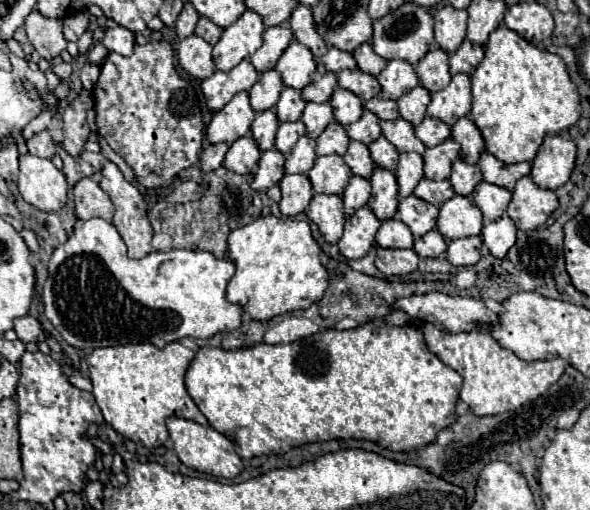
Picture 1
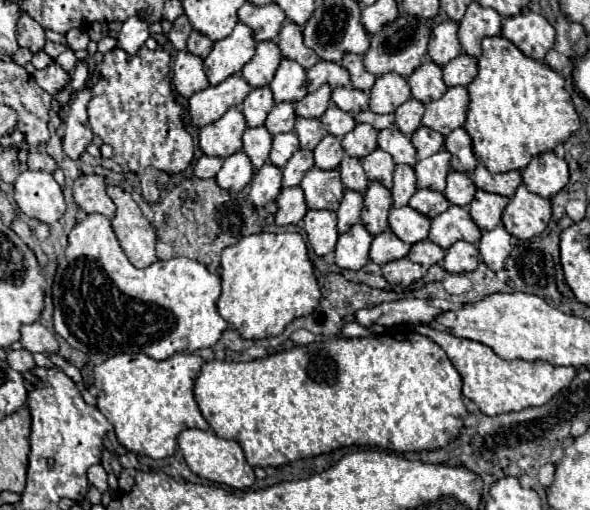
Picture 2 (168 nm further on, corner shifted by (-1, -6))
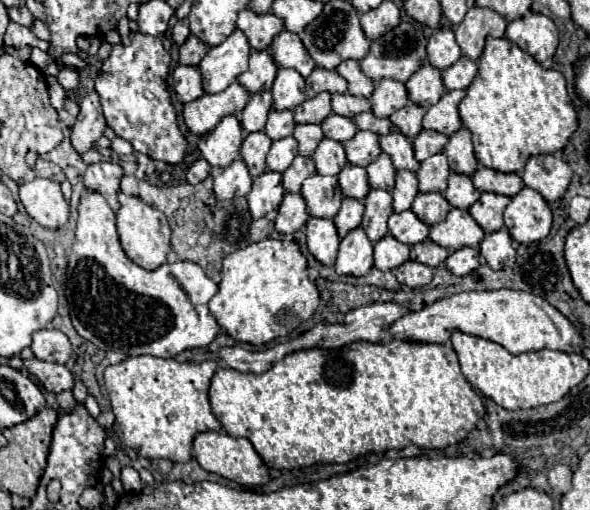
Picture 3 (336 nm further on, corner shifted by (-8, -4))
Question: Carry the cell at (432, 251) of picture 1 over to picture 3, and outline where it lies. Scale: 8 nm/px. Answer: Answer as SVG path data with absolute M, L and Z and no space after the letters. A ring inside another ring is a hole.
M430 238L420 242L420 244L414 244L412 246L412 252L410 252L410 258L416 260L416 262L422 262L426 266L432 266L436 268L438 264L442 264L446 258L448 258L448 250L436 242L432 242Z

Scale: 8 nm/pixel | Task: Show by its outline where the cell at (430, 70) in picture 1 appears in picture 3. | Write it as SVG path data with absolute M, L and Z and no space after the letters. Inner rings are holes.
M424 64L406 82L406 90L414 104L418 104L422 108L430 108L446 92L444 82L442 82L442 72L430 64Z

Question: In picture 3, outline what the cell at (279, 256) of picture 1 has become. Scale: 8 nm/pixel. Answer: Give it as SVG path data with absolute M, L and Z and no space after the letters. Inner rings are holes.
M264 238L224 258L220 290L210 300L210 312L234 340L260 346L298 330L318 304L320 292L308 278L308 262L298 242Z

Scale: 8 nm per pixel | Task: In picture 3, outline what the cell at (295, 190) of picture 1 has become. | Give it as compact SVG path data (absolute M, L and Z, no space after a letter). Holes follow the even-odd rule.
M286 192L284 200L278 208L276 230L282 232L282 234L292 234L292 232L300 230L306 224L308 218L310 218L310 214L306 210L306 202L304 202L302 194Z

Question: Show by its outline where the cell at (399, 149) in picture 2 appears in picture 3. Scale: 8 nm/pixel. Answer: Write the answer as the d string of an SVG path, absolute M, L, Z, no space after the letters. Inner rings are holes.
M390 132L388 136L380 136L380 148L392 158L396 170L416 172L420 168L420 162L414 158L412 142L402 132Z

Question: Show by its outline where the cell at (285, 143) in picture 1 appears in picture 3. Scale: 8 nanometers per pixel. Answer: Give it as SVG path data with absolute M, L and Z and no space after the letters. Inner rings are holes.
M288 136L288 138L282 138L282 140L274 140L272 148L268 152L266 164L268 164L270 170L284 172L292 164L296 154L298 154L298 142L296 142L294 136Z

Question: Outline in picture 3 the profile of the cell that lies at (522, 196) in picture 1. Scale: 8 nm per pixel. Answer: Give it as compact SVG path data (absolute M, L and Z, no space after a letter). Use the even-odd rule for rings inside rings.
M524 186L506 206L504 222L514 240L520 244L530 244L548 236L552 226L552 210L536 190Z

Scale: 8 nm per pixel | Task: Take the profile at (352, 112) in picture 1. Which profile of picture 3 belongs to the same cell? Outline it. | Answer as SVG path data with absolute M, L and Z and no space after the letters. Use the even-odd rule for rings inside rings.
M334 112L322 122L322 130L324 130L326 138L332 138L332 140L338 140L338 142L346 142L358 132L352 118L346 118L346 116L340 116L340 114L334 114Z

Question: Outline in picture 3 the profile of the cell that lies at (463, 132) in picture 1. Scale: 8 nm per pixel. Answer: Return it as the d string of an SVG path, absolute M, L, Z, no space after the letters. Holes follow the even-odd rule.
M460 128L456 134L450 136L448 144L442 150L450 160L450 168L454 172L466 174L466 176L472 176L478 168L478 160L476 160L470 136L472 134L468 132L468 128Z

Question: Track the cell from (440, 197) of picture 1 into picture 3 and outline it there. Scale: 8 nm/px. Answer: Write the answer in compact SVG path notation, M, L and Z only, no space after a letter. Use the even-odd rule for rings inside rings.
M420 192L414 198L412 212L422 222L426 222L428 226L432 226L432 224L438 224L438 222L444 220L444 216L450 212L450 204L448 204L448 200L440 192L430 192L430 194L422 194Z

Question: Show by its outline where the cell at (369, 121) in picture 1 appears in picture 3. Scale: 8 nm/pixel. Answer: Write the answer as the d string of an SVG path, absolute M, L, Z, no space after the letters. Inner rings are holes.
M358 130L356 136L352 140L348 140L348 144L344 144L348 162L356 164L356 166L368 166L370 162L374 162L378 158L378 154L382 152L378 138L380 136L374 132Z

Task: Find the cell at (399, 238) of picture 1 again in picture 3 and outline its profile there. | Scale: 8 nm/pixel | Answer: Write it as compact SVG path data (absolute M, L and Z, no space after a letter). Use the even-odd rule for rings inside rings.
M390 234L374 244L374 266L378 270L394 270L408 258L410 258L410 246L398 242Z

